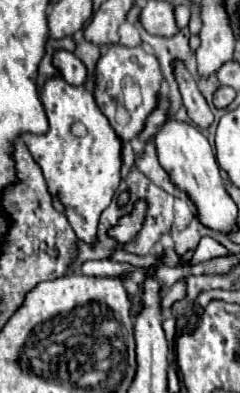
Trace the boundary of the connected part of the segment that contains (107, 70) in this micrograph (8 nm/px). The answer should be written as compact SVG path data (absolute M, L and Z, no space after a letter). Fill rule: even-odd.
M121 44L115 46L107 46L101 50L101 58L97 60L97 68L95 68L95 100L97 106L101 108L101 112L109 118L113 130L117 132L117 136L127 142L131 138L135 138L137 134L141 134L143 130L143 122L147 120L147 114L151 114L151 110L155 110L155 106L159 104L159 94L161 94L161 82L163 82L163 74L159 70L159 62L155 58L155 54L147 52L143 46L135 46L135 48L127 48ZM131 78L139 88L141 88L141 96L143 96L143 104L129 114L129 122L127 124L119 124L117 118L117 108L123 104L123 80Z

